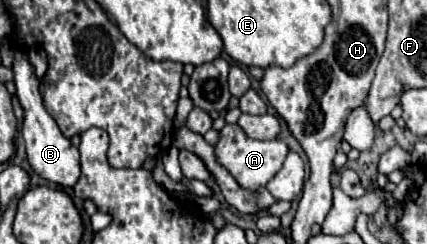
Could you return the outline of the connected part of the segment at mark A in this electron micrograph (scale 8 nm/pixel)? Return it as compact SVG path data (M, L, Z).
M226 124L218 132L218 142L214 144L214 156L218 164L222 164L242 188L252 190L252 192L256 192L258 188L264 188L276 176L276 172L284 164L286 154L288 154L288 146L282 140L248 138L246 132L238 124Z

